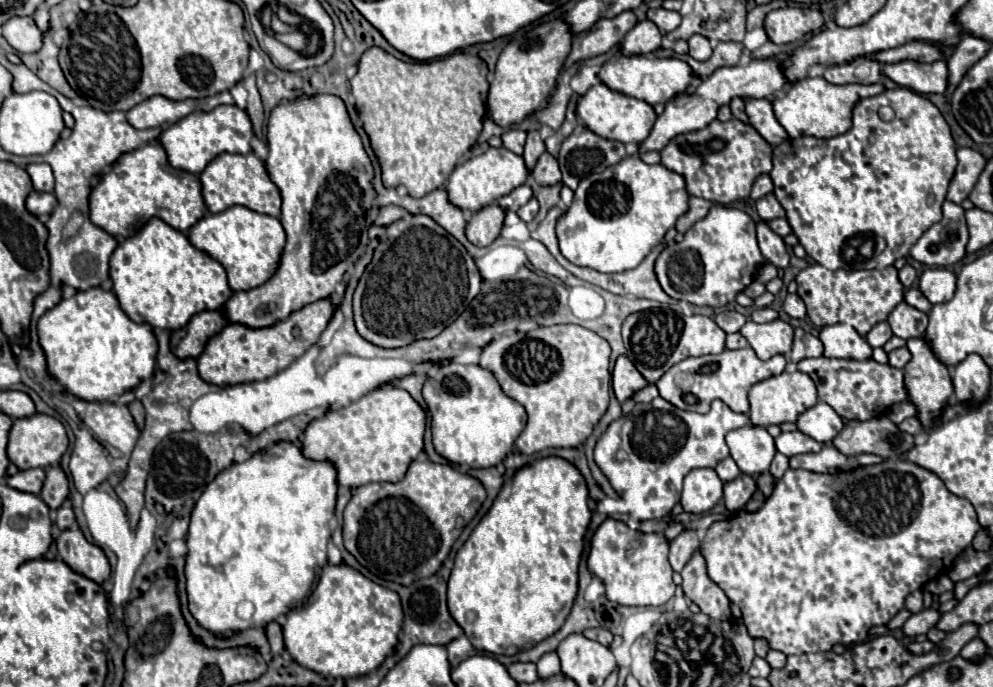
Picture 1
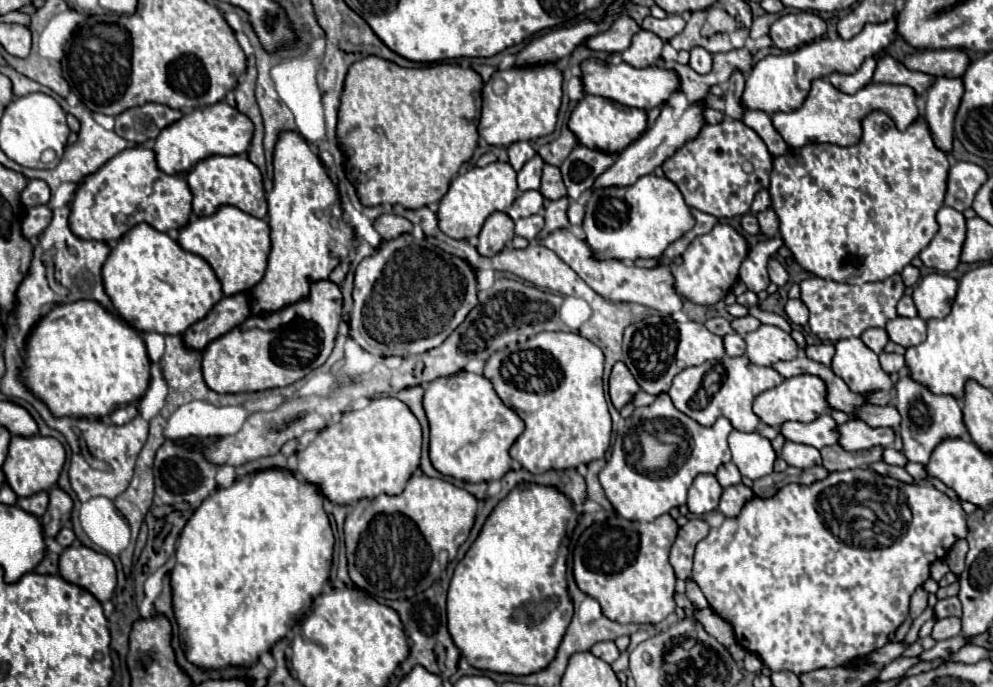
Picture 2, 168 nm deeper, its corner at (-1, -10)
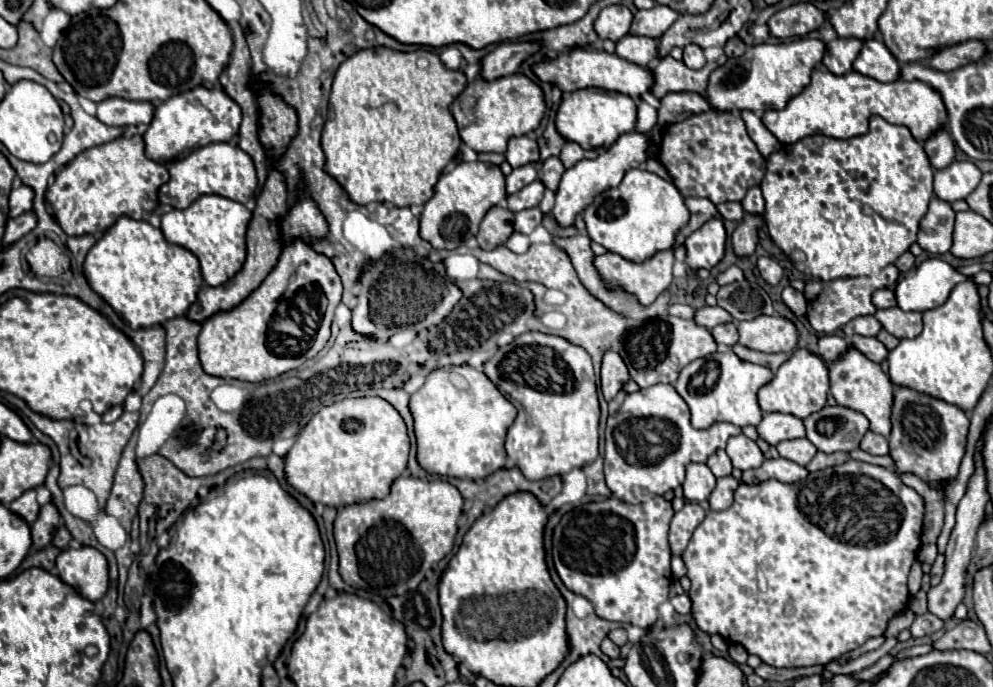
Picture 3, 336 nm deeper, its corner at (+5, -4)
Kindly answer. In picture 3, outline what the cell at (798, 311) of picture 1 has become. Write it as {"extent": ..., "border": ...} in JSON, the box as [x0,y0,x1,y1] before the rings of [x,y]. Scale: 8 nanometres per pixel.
{"extent":[781,286,807,316],"border":[[[787,286],[781,296],[783,296],[783,302],[793,310],[795,316],[803,316],[803,314],[807,312],[807,300],[805,300],[803,292],[799,292],[799,290]]]}

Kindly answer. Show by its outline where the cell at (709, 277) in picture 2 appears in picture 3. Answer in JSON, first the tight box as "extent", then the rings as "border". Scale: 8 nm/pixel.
{"extent":[687,218,725,276],"border":[[[721,218],[707,220],[699,230],[695,230],[687,240],[687,264],[695,276],[697,268],[713,268],[725,254],[725,228]]]}

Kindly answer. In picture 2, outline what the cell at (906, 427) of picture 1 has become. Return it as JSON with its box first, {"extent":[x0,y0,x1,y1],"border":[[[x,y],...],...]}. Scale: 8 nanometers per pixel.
{"extent":[837,418,895,450],"border":[[[849,418],[847,424],[837,426],[841,438],[839,444],[845,450],[865,450],[875,444],[879,446],[893,446],[895,430],[893,428],[869,428],[859,418]]]}

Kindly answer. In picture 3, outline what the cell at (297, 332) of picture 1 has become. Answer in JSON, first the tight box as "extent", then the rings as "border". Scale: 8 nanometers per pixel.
{"extent":[199,240,341,382],"border":[[[295,240],[291,248],[283,248],[279,256],[279,264],[269,272],[267,280],[251,292],[239,306],[217,312],[203,322],[203,330],[199,334],[199,360],[203,370],[213,376],[237,378],[245,382],[263,382],[275,378],[283,372],[299,368],[305,360],[313,358],[329,340],[329,328],[335,314],[337,304],[341,302],[341,278],[333,266],[333,262],[311,248],[311,244],[303,244],[303,240]]]}

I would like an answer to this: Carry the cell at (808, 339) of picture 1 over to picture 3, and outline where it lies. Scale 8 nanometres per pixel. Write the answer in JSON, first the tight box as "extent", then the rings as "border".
{"extent":[817,336,847,360],"border":[[[821,336],[817,344],[817,352],[825,360],[837,360],[837,356],[847,352],[847,340],[839,336]]]}

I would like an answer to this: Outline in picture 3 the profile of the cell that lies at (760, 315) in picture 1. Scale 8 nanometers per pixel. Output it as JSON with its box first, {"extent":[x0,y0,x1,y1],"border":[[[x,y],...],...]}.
{"extent":[693,306,731,330],"border":[[[703,306],[703,308],[697,308],[695,310],[695,318],[693,318],[699,326],[711,330],[713,326],[717,324],[723,324],[723,322],[731,322],[731,316],[727,312],[723,312],[723,308],[719,306]]]}

